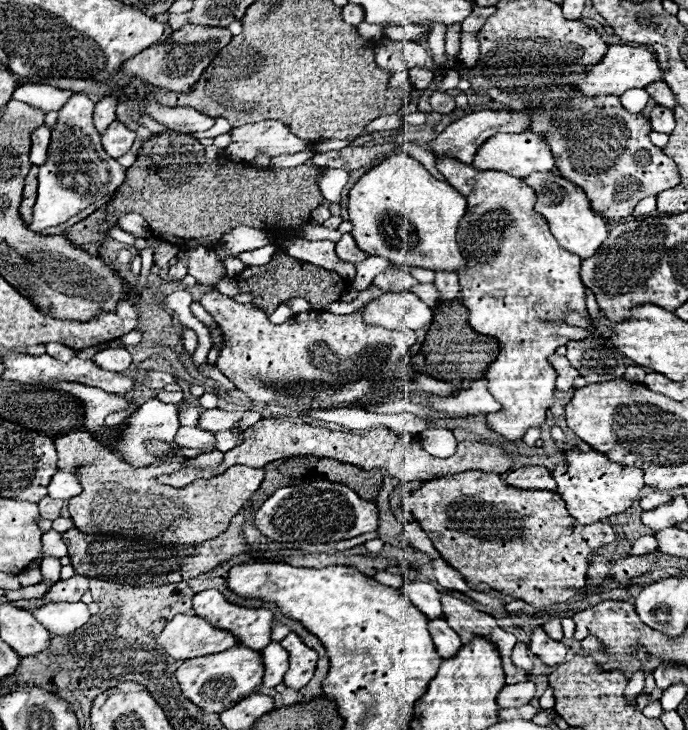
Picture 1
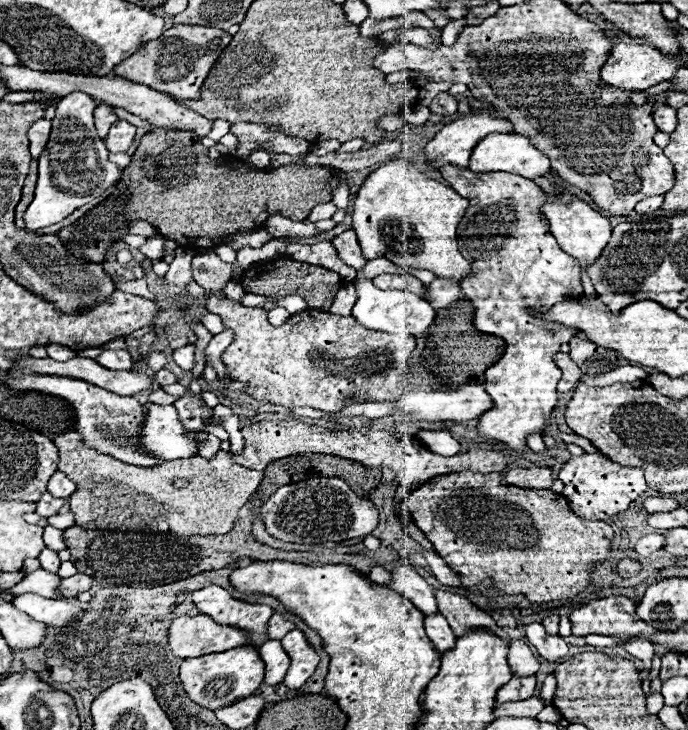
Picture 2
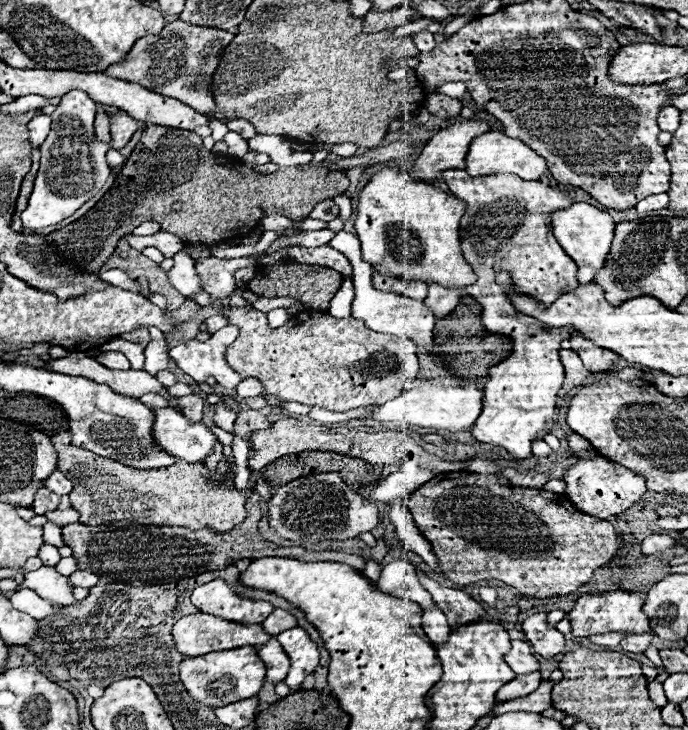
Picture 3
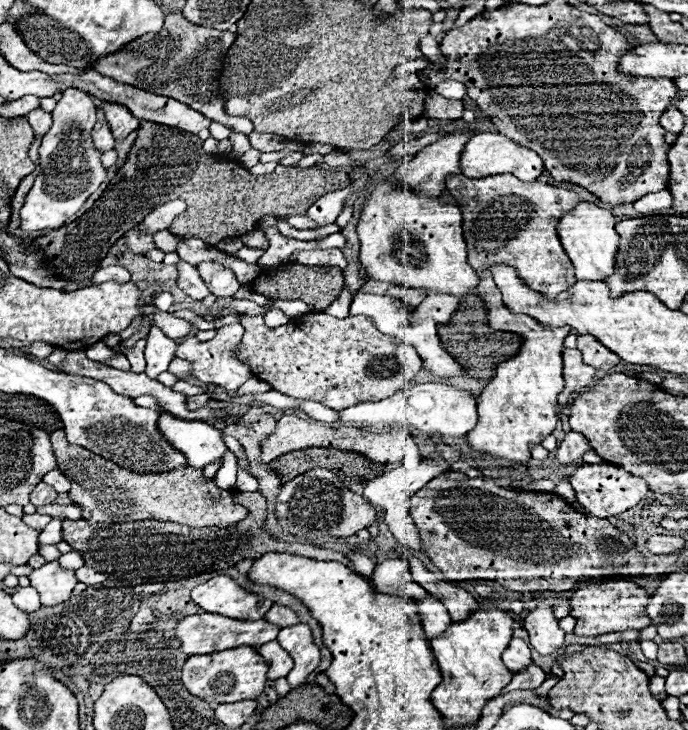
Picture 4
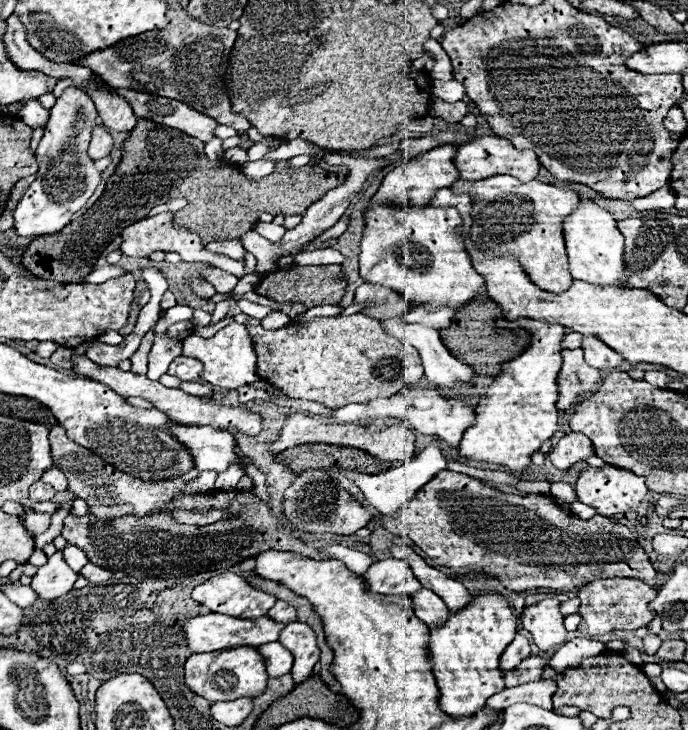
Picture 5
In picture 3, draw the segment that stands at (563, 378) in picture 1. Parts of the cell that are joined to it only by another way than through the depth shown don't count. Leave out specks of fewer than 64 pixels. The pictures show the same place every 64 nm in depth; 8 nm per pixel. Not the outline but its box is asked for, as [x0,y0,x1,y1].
[560,350,592,398]

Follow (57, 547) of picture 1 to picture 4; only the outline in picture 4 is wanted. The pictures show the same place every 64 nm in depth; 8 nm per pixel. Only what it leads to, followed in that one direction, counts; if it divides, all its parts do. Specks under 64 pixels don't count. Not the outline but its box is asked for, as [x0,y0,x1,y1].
[38,518,62,546]

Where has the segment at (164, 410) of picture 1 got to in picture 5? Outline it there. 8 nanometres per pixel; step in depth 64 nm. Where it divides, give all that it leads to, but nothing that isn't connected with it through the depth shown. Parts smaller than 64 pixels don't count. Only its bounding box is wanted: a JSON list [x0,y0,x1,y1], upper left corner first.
[174,424,242,472]

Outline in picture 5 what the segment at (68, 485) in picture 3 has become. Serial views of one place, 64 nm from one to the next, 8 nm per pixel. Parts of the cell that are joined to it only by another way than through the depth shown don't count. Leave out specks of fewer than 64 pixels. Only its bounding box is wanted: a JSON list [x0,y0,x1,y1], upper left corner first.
[40,468,68,492]

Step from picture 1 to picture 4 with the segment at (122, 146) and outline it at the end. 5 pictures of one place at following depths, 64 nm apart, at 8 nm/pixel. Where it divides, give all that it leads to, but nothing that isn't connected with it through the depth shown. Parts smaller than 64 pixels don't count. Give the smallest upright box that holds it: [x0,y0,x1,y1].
[98,100,138,138]

